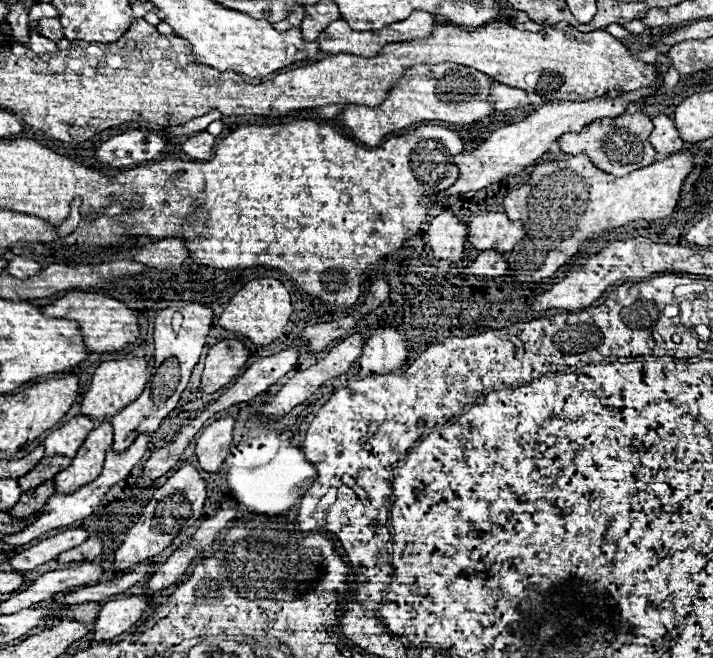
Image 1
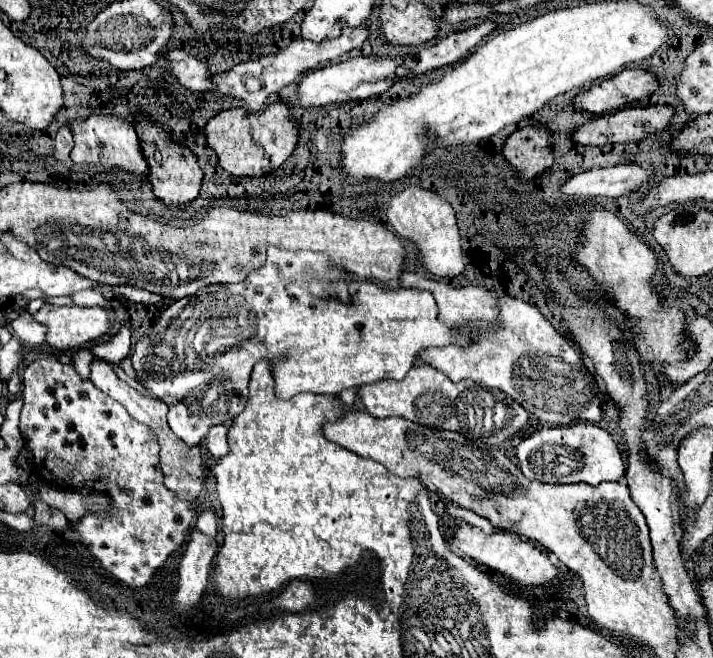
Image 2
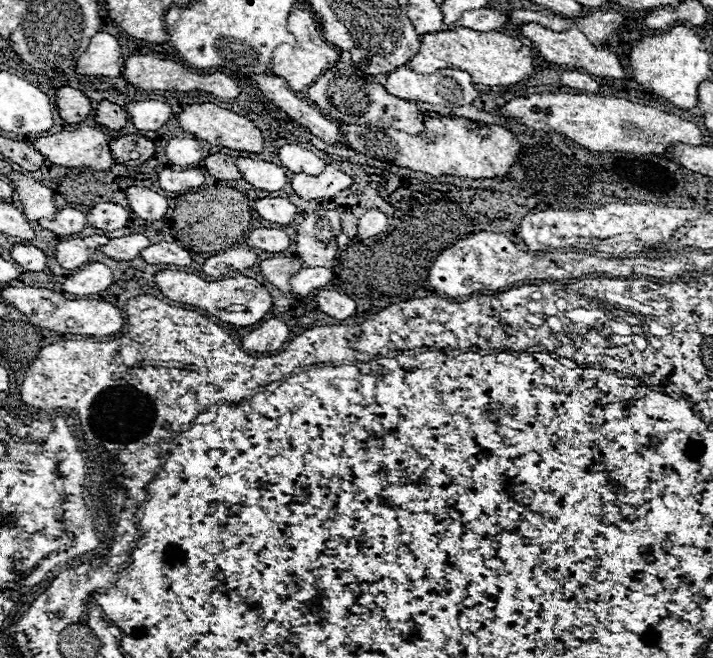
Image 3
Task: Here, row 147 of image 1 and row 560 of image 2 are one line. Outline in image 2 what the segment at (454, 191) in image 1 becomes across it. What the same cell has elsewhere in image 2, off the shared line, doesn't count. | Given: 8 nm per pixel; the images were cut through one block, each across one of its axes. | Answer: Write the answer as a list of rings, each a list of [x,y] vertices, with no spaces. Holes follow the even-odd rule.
[[[462,522],[456,528],[452,540],[448,542],[448,548],[452,552],[456,552],[458,556],[464,554],[464,556],[476,558],[480,564],[516,580],[522,586],[542,586],[542,584],[548,584],[558,578],[558,568],[550,562],[548,554],[538,550],[538,546],[534,546],[530,540],[526,540],[518,534],[506,534],[506,532],[484,534],[480,528]]]

